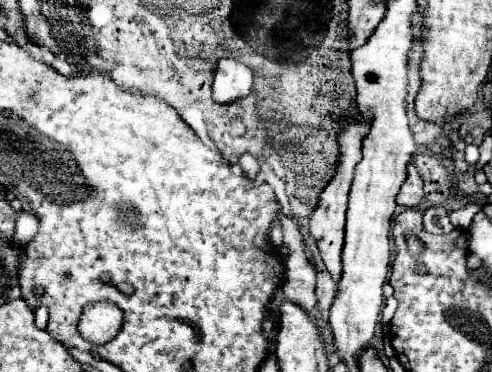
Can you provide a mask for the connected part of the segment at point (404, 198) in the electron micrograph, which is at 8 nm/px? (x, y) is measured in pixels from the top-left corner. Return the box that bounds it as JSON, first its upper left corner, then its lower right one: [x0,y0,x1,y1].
[396,163,424,207]

